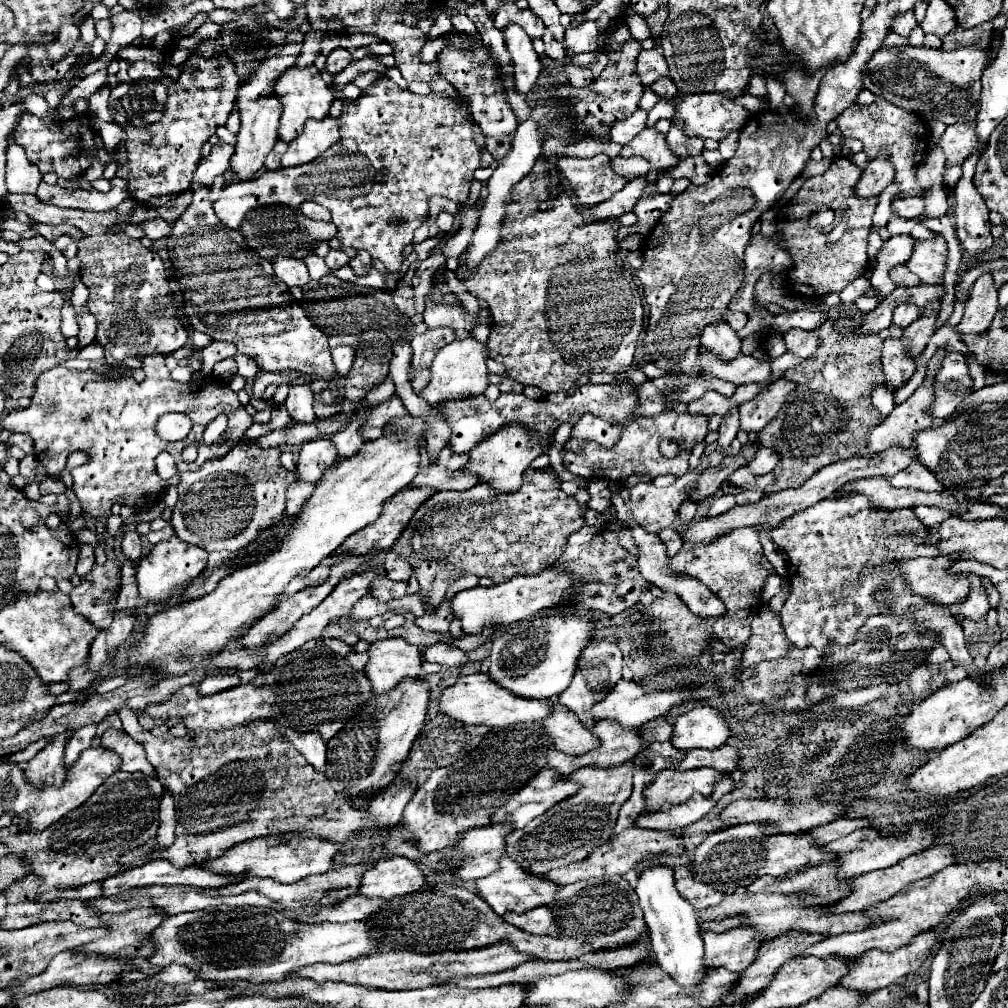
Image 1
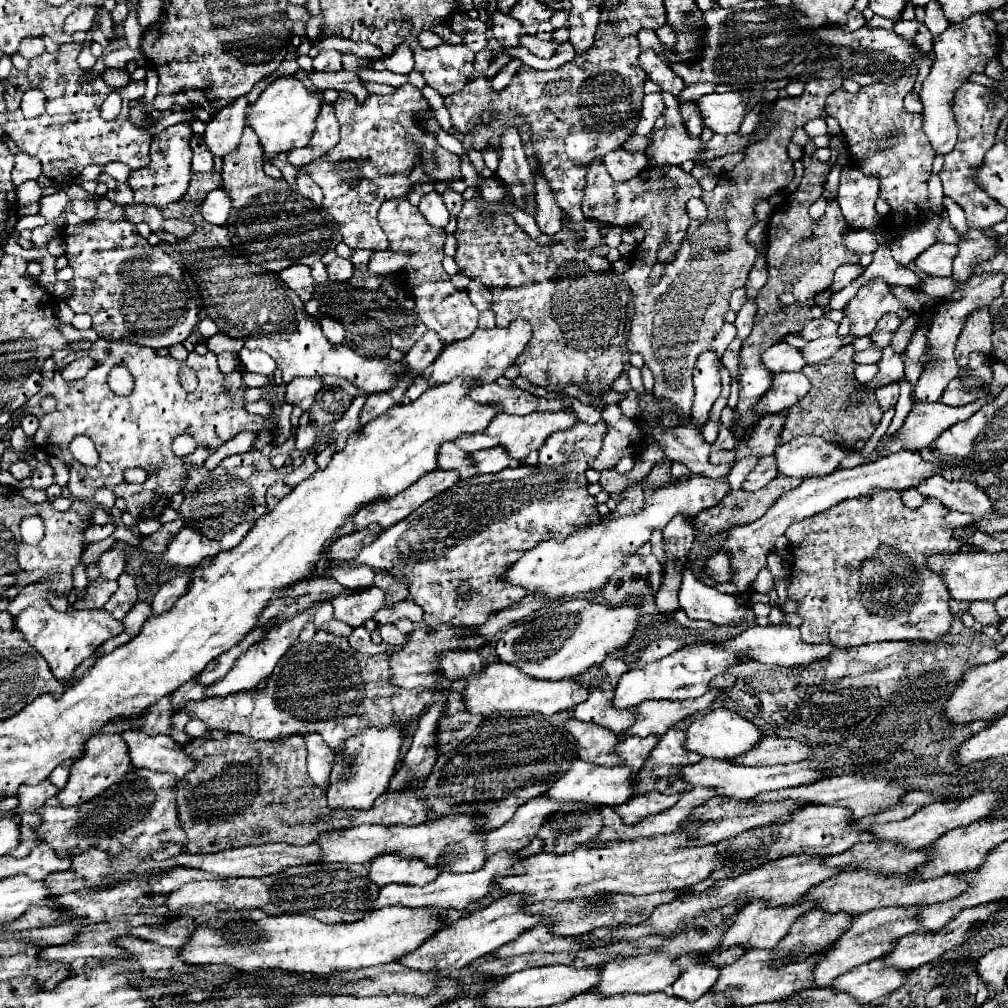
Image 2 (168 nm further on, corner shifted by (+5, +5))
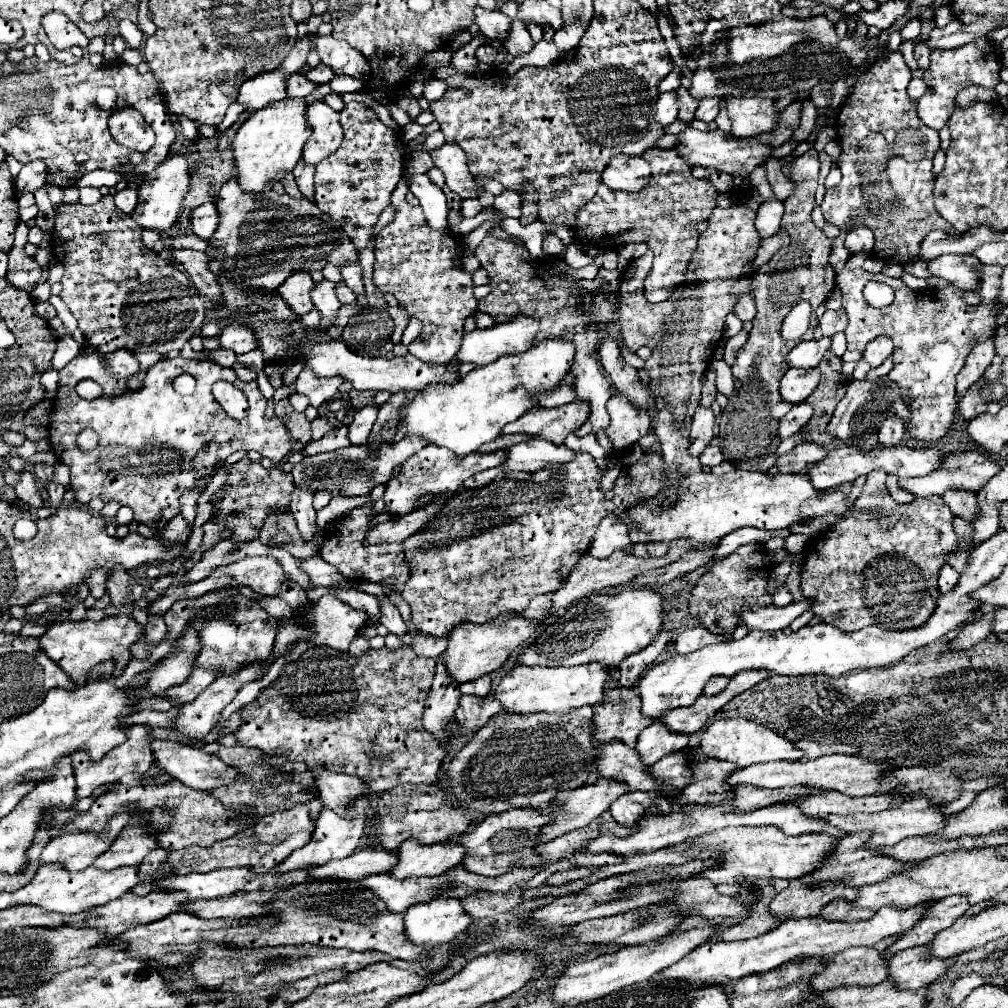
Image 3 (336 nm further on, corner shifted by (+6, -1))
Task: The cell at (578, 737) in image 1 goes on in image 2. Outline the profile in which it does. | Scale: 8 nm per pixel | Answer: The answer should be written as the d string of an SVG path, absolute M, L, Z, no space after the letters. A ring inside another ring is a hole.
M571 718L565 728L575 738L577 746L577 758L583 758L587 762L595 762L601 766L617 766L621 760L613 754L613 748L617 744L617 738L611 730L601 728L591 722L579 722L577 718ZM601 756L603 758L597 758Z

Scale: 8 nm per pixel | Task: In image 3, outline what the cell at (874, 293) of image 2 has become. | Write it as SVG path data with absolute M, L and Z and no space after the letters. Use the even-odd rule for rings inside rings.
M980 266L982 268L982 286L978 290L978 294L982 296L982 304L978 306L968 306L962 300L962 290L958 290L956 286L946 286L942 290L936 290L936 294L932 296L932 292L916 292L911 289L906 290L906 284L902 278L890 278L884 274L870 274L864 268L856 268L852 272L842 270L836 276L838 288L842 290L842 304L846 308L848 314L848 328L844 330L846 340L848 340L848 350L856 350L856 352L864 352L868 342L874 340L876 336L888 336L894 342L894 368L890 370L890 380L898 384L900 392L902 392L902 400L906 400L908 410L910 410L910 420L904 422L906 426L906 434L914 440L940 440L942 436L946 436L954 424L954 412L958 408L956 404L956 374L962 370L966 356L972 352L974 344L980 344L982 340L994 338L994 332L998 328L996 316L1000 314L996 310L998 306L998 284L1000 284L1000 276L1002 276L1002 266ZM868 280L880 280L884 284L890 284L896 292L896 300L886 306L886 308L872 308L864 296L862 296L862 284L866 284Z

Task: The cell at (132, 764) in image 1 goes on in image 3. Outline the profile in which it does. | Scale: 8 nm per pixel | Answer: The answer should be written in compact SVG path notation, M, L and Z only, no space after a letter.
M152 740L152 750L154 750L154 758L158 760L158 766L162 770L166 770L172 778L180 780L182 784L198 788L198 790L210 790L210 788L226 786L226 784L232 784L234 778L242 778L242 774L238 770L234 770L232 766L226 766L218 756L206 754L194 746L184 746L184 744L166 742L166 740Z

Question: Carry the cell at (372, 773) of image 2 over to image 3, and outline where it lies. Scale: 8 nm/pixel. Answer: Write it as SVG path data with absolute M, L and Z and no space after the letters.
M360 796L352 802L350 810L348 810L348 818L338 818L336 812L324 808L316 820L316 830L314 830L314 838L310 844L294 850L284 862L280 862L274 872L282 874L282 872L290 872L290 870L300 870L306 866L322 866L328 864L330 860L336 858L346 858L350 856L354 850L358 850L362 836L364 836L364 828L366 828L366 816L372 812L372 804L370 804L370 796Z

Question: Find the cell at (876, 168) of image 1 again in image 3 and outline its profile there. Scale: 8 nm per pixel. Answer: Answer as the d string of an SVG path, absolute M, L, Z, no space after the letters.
M856 228L854 232L846 234L844 246L848 248L850 254L860 254L860 252L870 254L874 246L874 232L868 228Z

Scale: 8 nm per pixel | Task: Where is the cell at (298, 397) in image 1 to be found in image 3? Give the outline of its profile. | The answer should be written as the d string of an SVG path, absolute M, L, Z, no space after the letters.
M304 368L296 380L296 390L300 394L308 396L312 406L320 406L322 402L330 400L338 392L340 384L342 384L342 378L338 378L338 376L318 378L318 376L314 376L314 372L310 372L310 368Z

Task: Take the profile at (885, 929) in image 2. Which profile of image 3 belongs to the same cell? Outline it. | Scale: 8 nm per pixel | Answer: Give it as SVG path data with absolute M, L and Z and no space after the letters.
M948 896L934 902L926 916L914 928L902 934L882 956L894 956L900 950L930 944L930 940L938 932L942 932L942 928L950 928L950 924L954 924L954 920L960 918L966 912L966 908L970 908L966 896Z

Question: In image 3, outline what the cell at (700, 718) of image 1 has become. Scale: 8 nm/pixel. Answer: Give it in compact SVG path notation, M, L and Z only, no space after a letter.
M744 718L716 720L702 734L700 750L714 760L728 760L742 768L760 764L760 762L770 762L770 760L800 760L802 758L802 750L798 750L792 740L776 734L774 730L770 730L766 726L760 726L760 724L744 720Z

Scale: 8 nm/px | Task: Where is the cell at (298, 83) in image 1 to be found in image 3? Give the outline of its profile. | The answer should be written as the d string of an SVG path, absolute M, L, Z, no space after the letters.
M286 98L270 102L266 108L252 112L248 120L238 128L232 140L236 180L248 194L260 194L272 190L270 182L282 180L284 174L292 172L302 158L302 148L310 138L306 126L306 104L302 98Z

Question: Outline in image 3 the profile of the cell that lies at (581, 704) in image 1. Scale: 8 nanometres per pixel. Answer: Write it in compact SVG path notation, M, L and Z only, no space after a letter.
M612 686L612 688L606 688L606 694L604 694L604 702L594 706L594 738L598 742L610 742L610 740L620 740L624 742L626 746L634 748L636 746L636 740L638 740L638 734L648 728L654 720L652 718L644 718L642 712L640 712L640 696L638 696L638 690L636 688L620 688L620 686Z

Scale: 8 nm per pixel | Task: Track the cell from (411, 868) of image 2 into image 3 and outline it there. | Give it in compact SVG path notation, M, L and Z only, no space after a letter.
M406 840L398 854L398 864L390 870L396 878L408 876L440 876L452 866L460 864L466 850L456 840L438 844L420 844L418 840Z

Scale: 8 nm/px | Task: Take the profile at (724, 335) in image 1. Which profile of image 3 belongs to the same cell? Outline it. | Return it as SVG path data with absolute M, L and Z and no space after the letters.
M698 406L694 420L692 420L692 430L690 430L690 446L688 452L692 456L700 456L704 452L704 448L710 444L710 440L714 438L712 434L714 428L714 414L710 408Z

